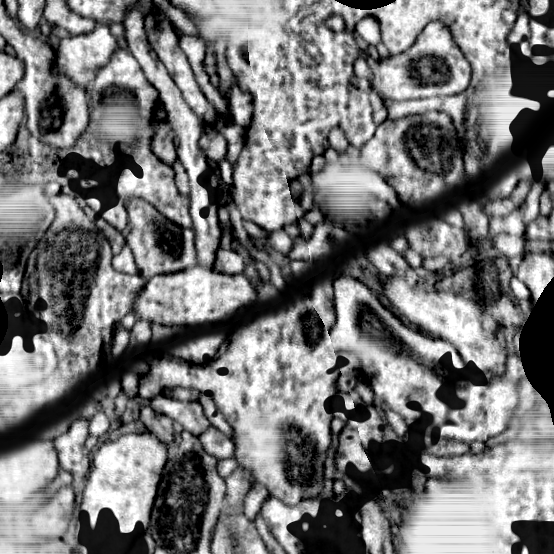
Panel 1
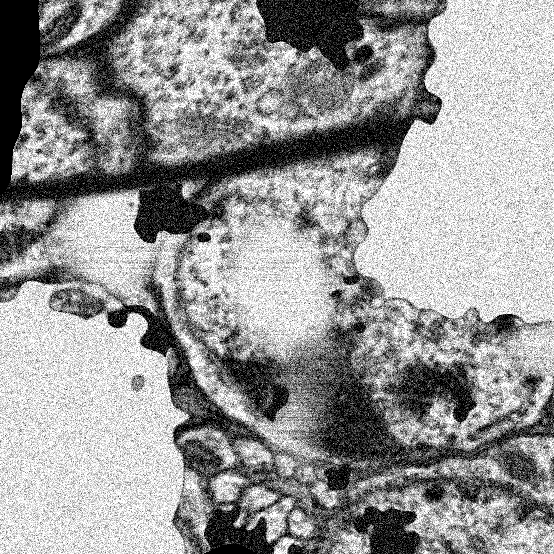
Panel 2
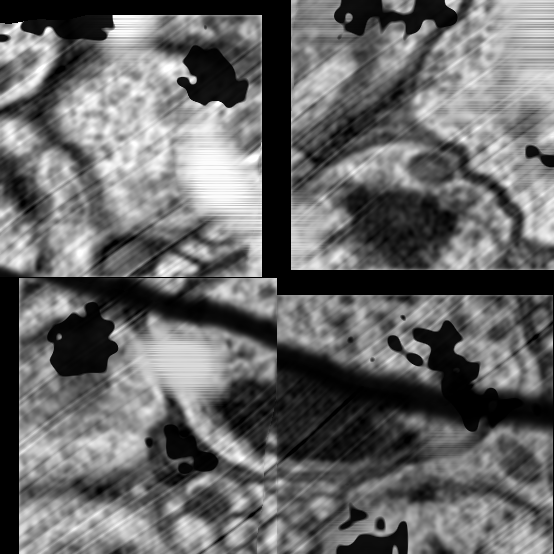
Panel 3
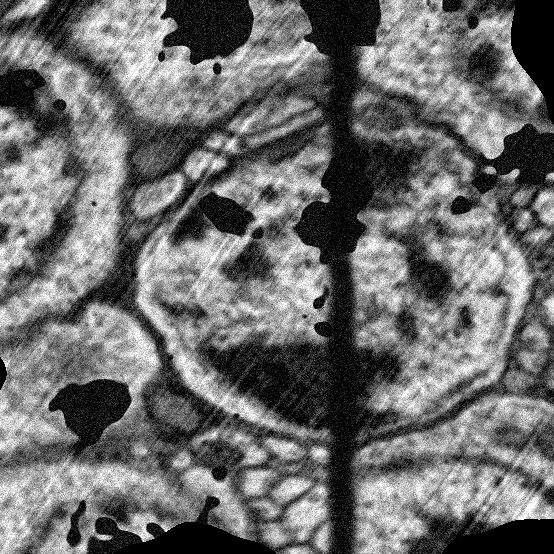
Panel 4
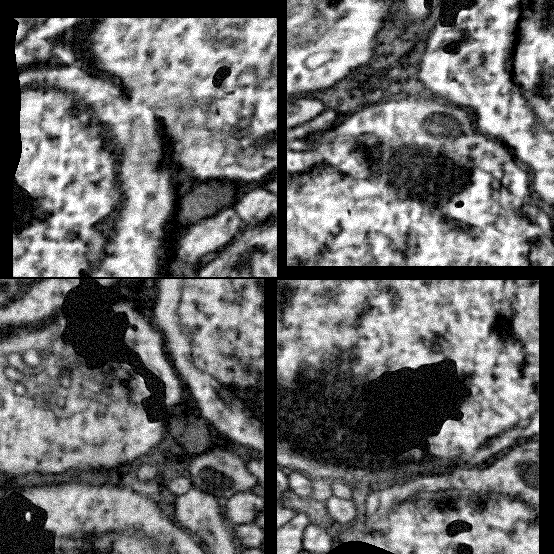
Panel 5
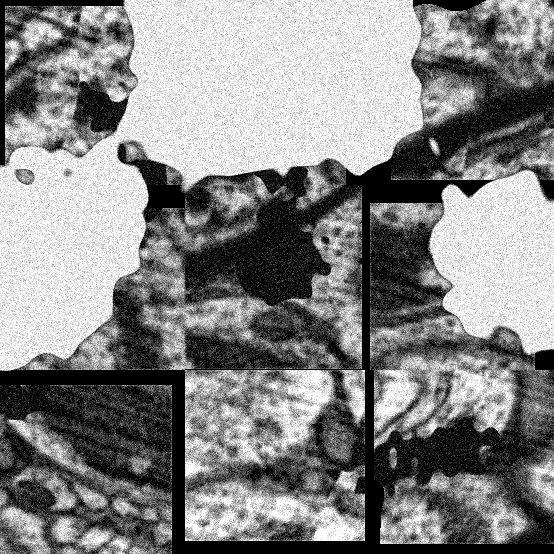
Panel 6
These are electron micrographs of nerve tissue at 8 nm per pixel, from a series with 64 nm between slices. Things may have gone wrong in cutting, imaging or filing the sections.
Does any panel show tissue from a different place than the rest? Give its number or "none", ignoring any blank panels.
1

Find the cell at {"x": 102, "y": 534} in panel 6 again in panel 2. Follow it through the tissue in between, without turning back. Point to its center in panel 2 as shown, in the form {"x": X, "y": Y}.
{"x": 256, "y": 497}

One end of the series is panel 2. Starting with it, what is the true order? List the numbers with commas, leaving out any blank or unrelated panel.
2, 5, 3, 4, 6

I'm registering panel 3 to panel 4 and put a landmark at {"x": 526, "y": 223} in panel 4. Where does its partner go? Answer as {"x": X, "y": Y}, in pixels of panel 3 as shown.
{"x": 544, "y": 323}

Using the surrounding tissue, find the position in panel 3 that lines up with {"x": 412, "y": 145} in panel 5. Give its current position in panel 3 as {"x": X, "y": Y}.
{"x": 396, "y": 193}

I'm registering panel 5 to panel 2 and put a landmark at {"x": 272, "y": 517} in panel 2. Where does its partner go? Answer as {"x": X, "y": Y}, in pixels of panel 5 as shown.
{"x": 285, "y": 535}

